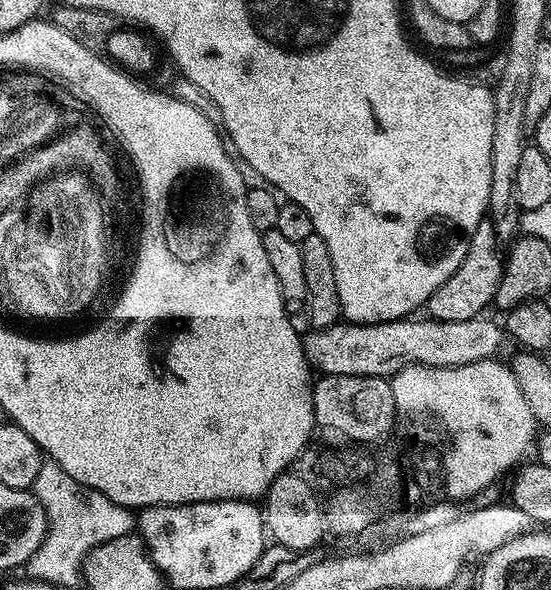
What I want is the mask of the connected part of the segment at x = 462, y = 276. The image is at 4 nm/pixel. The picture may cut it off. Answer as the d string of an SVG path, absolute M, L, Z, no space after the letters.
M489 219L480 222L476 226L476 234L472 234L472 242L468 246L468 254L464 254L464 262L443 284L430 296L430 300L424 305L429 319L438 322L464 322L476 320L483 315L487 307L493 305L494 295L500 286L504 256L498 253L500 241L494 233Z

